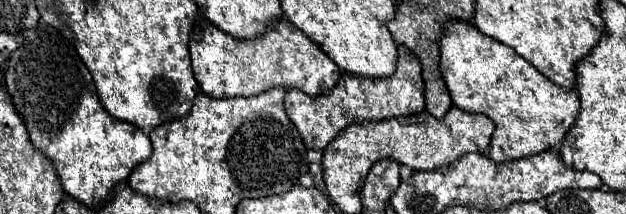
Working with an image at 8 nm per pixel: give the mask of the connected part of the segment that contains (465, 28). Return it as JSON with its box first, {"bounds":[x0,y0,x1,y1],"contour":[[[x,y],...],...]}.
{"bounds":[440,21,580,163],"contour":[[[450,21],[444,27],[444,37],[440,39],[440,69],[450,89],[452,103],[456,107],[470,113],[482,113],[494,121],[496,129],[488,149],[488,157],[494,159],[494,163],[508,163],[558,147],[576,123],[576,117],[580,113],[580,99],[576,91],[564,91],[548,77],[544,77],[540,71],[536,71],[536,67],[532,67],[524,57],[516,55],[510,47],[486,37],[470,23]]]}

